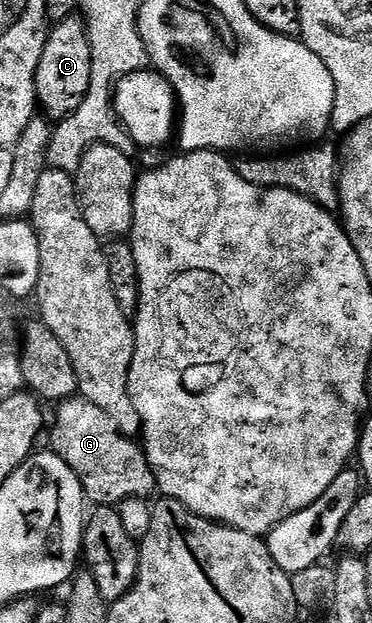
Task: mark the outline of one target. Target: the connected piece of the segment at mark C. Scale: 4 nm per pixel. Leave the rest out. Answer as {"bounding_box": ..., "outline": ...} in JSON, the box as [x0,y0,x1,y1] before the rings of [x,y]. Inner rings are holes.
{"bounding_box":[35,16,92,122],"outline":[[[84,16],[68,17],[50,28],[43,55],[39,59],[39,67],[35,71],[37,103],[40,112],[50,122],[65,121],[75,111],[79,111],[79,103],[87,99],[87,91],[91,87],[92,62],[91,39]]]}

